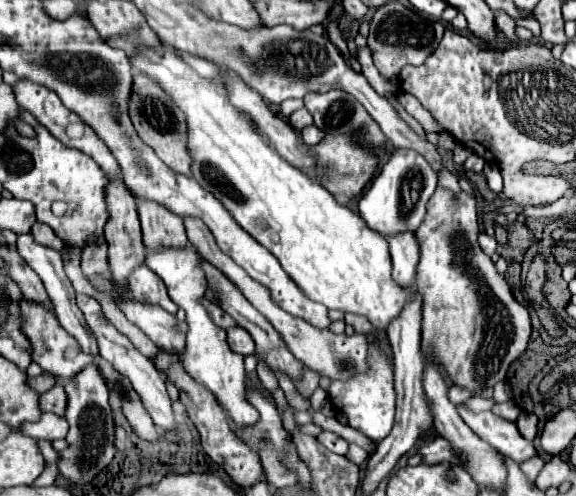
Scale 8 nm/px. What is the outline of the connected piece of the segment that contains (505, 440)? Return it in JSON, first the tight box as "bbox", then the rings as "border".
{"bbox":[456,405,536,463],"border":[[[456,405],[460,417],[464,419],[464,423],[488,445],[492,445],[494,449],[498,449],[502,455],[522,463],[530,457],[536,455],[536,449],[530,441],[526,441],[520,433],[516,423],[506,421],[498,415],[494,415],[492,411],[482,411],[482,413],[472,413],[466,405]]]}

